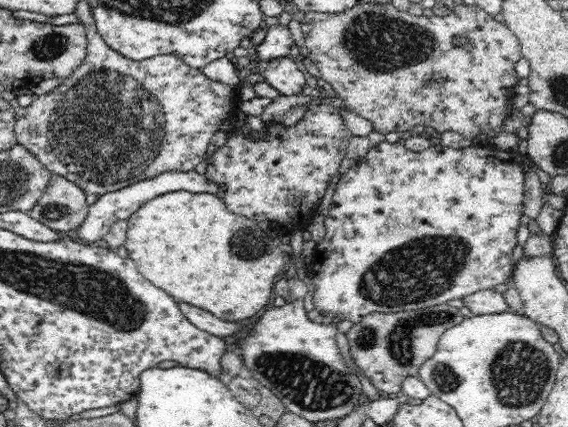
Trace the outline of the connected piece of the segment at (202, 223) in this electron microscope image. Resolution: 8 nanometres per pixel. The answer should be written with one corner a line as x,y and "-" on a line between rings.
168,192
147,202
129,217
126,235
124,246
129,251
129,258
151,284
176,300
234,323
262,313
272,305
273,284
285,275
289,258
279,241
269,236
257,221
233,213
221,197
209,193

